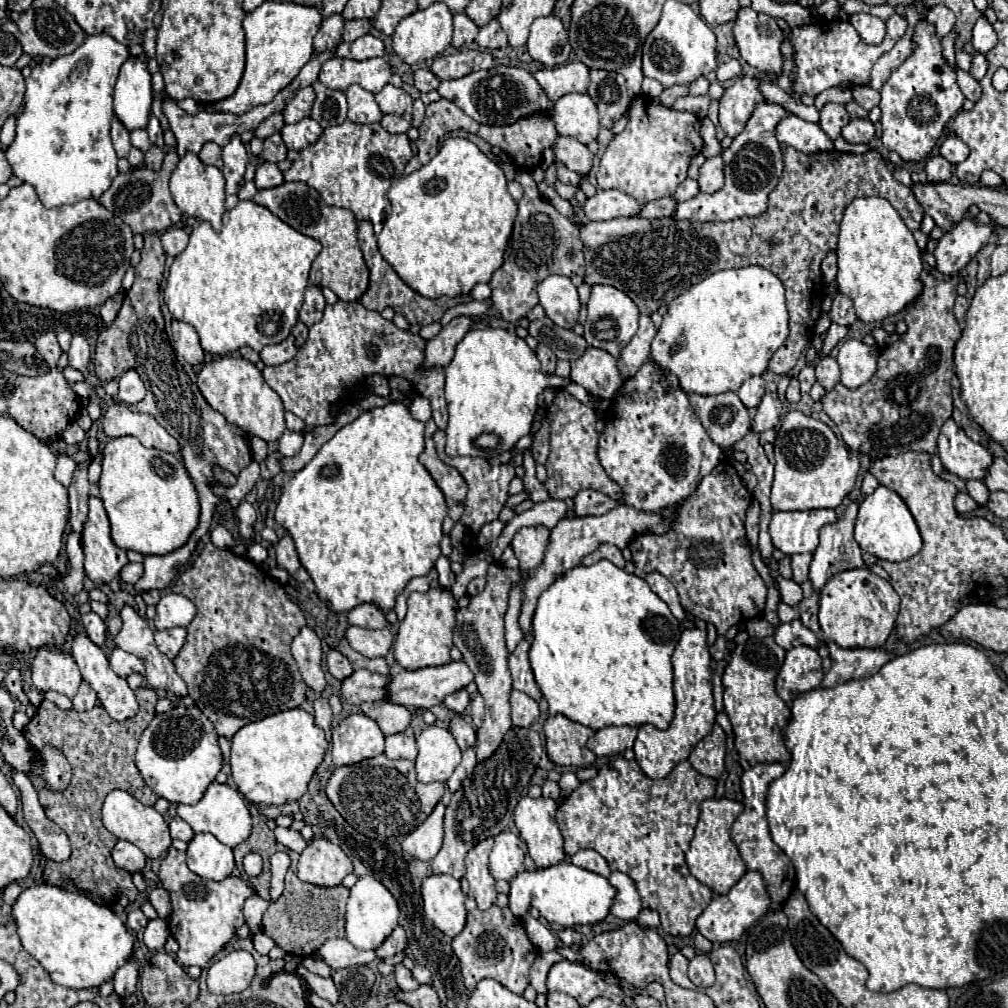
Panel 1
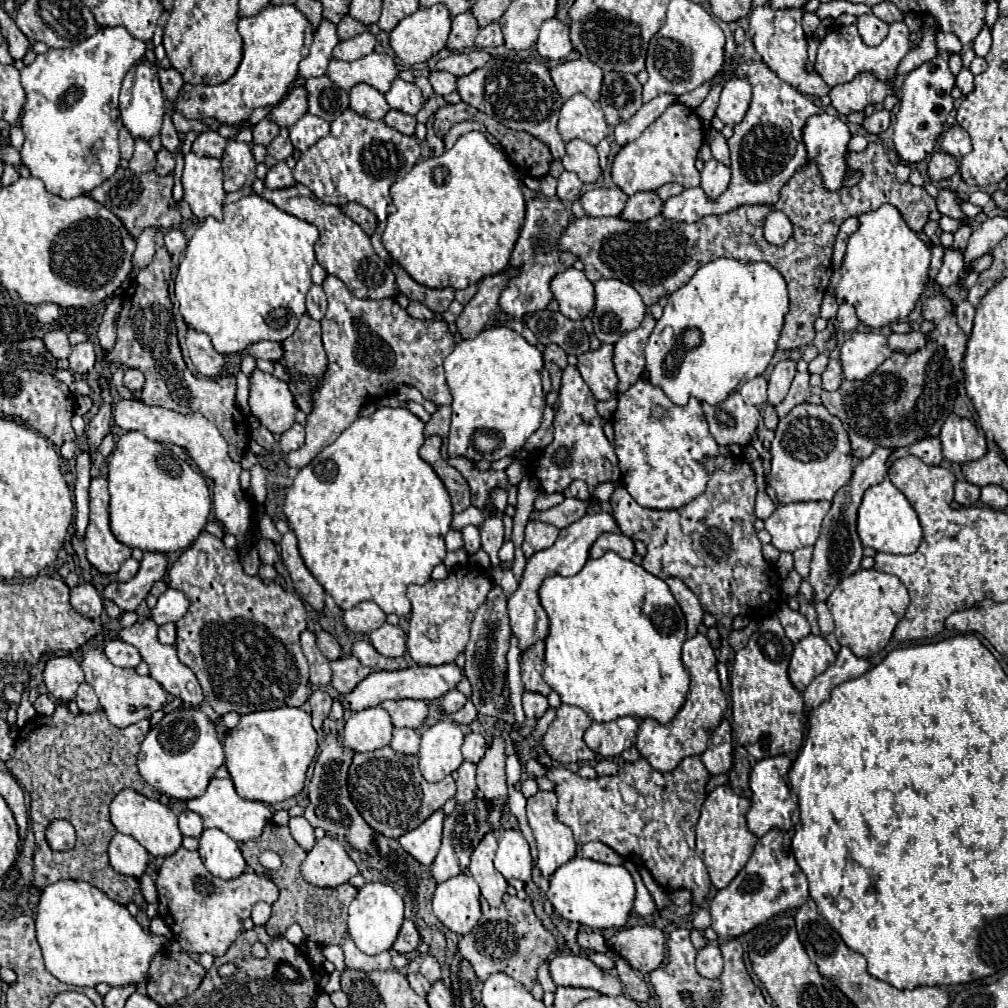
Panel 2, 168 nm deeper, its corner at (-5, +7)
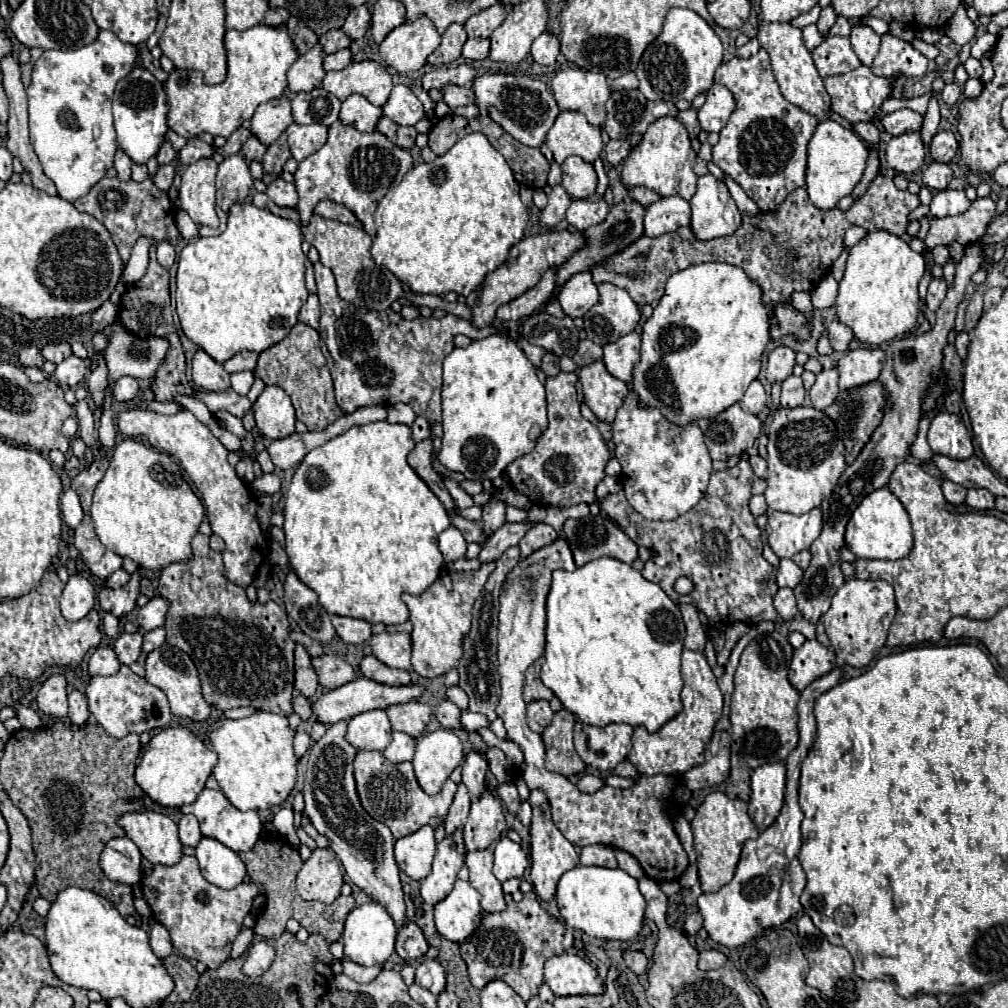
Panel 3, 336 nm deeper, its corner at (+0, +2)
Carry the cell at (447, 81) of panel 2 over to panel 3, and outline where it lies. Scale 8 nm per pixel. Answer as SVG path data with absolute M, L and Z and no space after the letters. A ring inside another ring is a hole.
M447 85L443 87L443 101L455 109L455 107L461 107L461 105L473 105L475 103L475 93L471 87L459 87L459 85Z

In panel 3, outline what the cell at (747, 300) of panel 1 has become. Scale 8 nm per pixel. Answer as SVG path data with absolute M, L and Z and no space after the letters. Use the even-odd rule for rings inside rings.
M701 263L701 265L691 265L691 267L671 275L667 281L667 287L665 287L665 295L661 297L659 305L653 309L653 315L643 323L643 331L641 331L641 359L633 369L633 381L631 381L631 391L637 395L639 407L655 407L661 411L661 415L669 423L673 423L677 427L685 427L689 423L695 423L697 419L715 417L721 411L725 411L727 407L731 407L733 403L737 403L743 397L743 393L747 391L749 383L755 381L759 375L761 355L769 343L769 311L771 309L761 303L761 289L739 267L733 267L727 263Z

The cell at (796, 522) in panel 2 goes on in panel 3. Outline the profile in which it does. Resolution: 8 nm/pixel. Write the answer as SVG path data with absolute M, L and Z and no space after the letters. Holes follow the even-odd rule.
M811 509L805 515L769 511L765 535L777 557L791 559L795 553L811 547L811 543L819 537L821 527L823 521L819 509Z

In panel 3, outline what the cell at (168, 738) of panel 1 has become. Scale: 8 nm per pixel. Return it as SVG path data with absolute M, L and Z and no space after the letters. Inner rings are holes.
M167 727L153 735L149 745L143 749L141 761L135 769L135 783L155 803L163 807L181 807L197 799L215 763L217 755L207 749L207 745L191 731L187 731L185 727Z

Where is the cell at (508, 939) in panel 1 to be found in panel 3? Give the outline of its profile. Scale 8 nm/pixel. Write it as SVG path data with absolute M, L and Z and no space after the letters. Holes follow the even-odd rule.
M531 891L523 901L515 903L507 899L503 913L489 913L483 917L481 927L461 945L461 957L467 963L469 979L477 989L483 989L489 981L501 979L519 993L523 1001L535 997L543 985L543 965L549 957L565 953L573 945L573 931L563 921L549 915Z

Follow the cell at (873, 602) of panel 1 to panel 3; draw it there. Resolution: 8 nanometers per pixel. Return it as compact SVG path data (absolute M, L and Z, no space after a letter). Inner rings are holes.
M847 579L843 587L837 589L829 611L823 615L825 633L831 639L831 645L837 655L837 665L867 667L877 651L885 645L889 625L895 617L895 595L893 587L887 581L861 581Z

